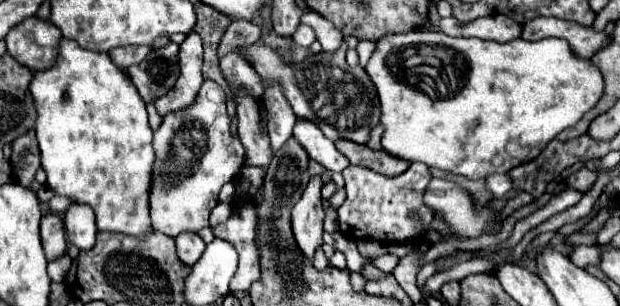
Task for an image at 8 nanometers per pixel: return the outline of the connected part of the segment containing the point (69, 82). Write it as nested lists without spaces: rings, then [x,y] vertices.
[[[61,38],[59,54],[51,68],[33,72],[29,92],[35,102],[35,132],[41,148],[41,162],[47,172],[47,184],[55,194],[71,196],[77,204],[87,204],[97,216],[97,228],[131,236],[145,236],[149,226],[149,176],[155,160],[151,148],[153,130],[147,122],[145,102],[129,76],[117,68],[105,52],[81,48],[69,38]]]

